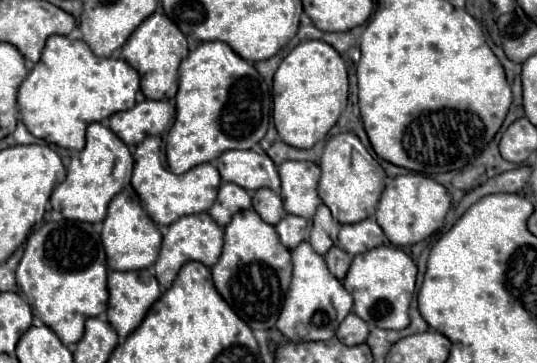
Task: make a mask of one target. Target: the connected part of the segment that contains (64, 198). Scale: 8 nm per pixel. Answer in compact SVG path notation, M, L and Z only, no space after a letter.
M91 123L87 127L87 145L79 153L79 163L69 165L67 179L57 185L51 195L51 205L57 207L57 211L61 211L65 219L71 221L103 221L109 201L123 189L127 163L133 163L127 145L105 123Z

